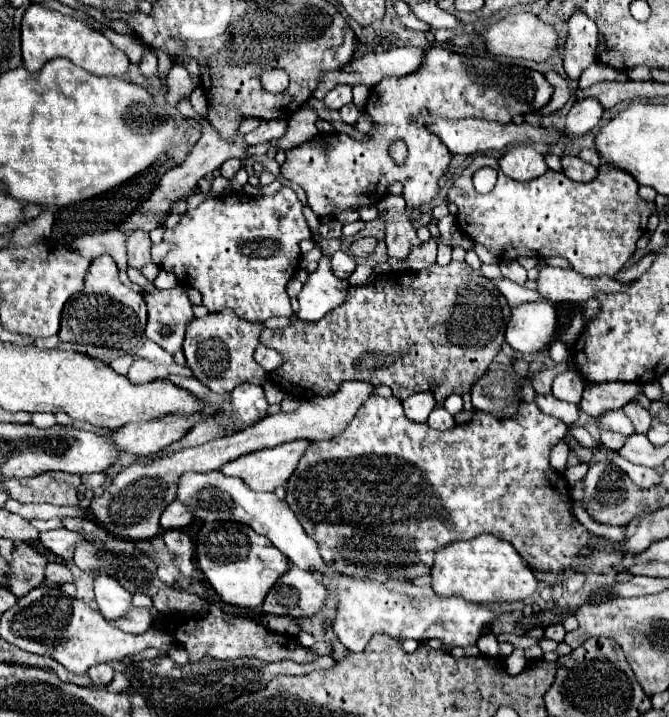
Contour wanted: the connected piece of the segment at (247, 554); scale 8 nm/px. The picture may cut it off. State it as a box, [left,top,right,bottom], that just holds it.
[199,522,289,608]

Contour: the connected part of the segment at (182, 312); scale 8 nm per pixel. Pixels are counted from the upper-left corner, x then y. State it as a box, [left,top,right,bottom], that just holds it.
[143,286,193,354]

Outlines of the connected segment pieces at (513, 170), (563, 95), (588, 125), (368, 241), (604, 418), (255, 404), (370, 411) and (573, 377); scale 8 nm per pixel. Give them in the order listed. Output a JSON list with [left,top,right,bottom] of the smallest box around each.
[[501,146,547,182],[537,72,571,116],[565,98,603,138],[349,238,379,258],[595,410,635,436],[231,384,269,426],[287,396,597,580],[553,368,585,404]]

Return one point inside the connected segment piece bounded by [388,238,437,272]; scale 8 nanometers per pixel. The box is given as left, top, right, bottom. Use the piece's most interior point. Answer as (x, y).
(422, 256)

